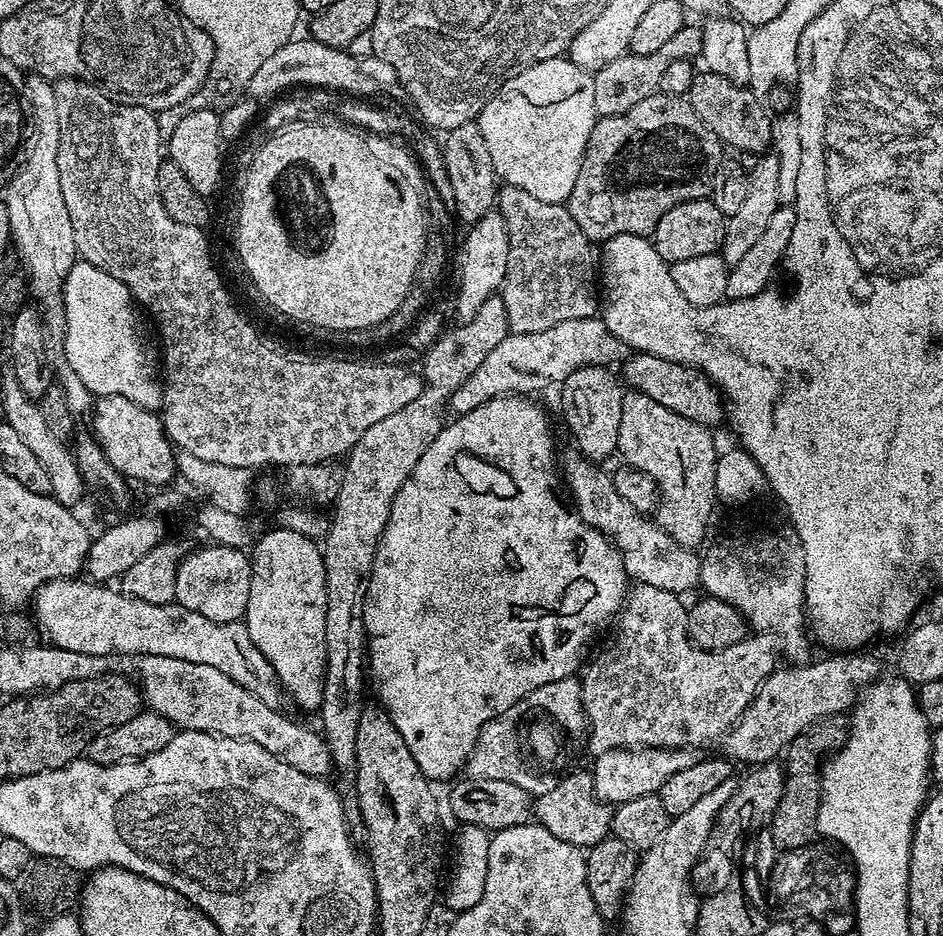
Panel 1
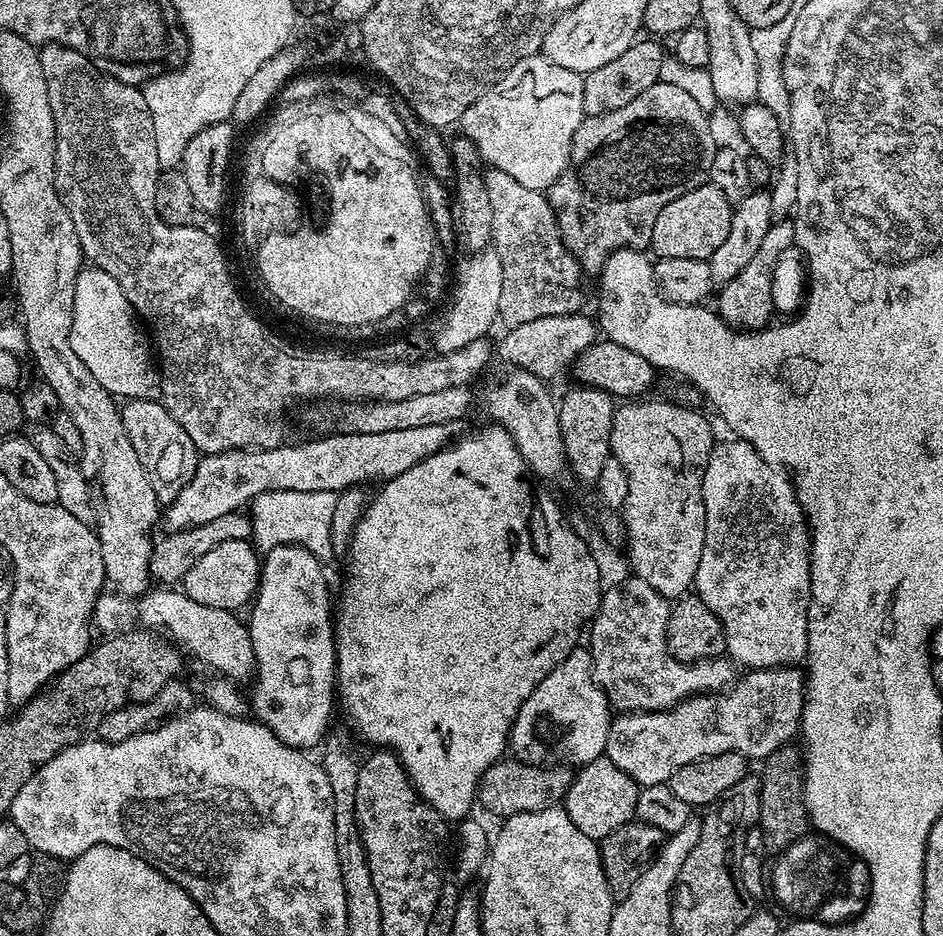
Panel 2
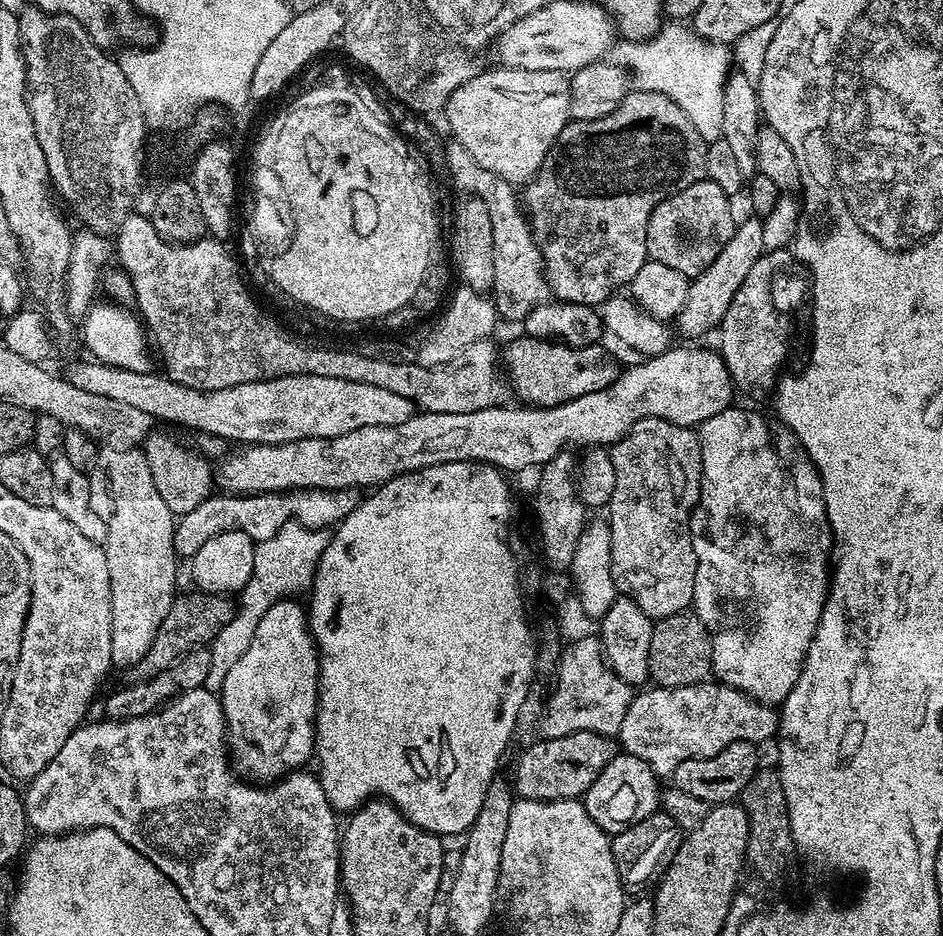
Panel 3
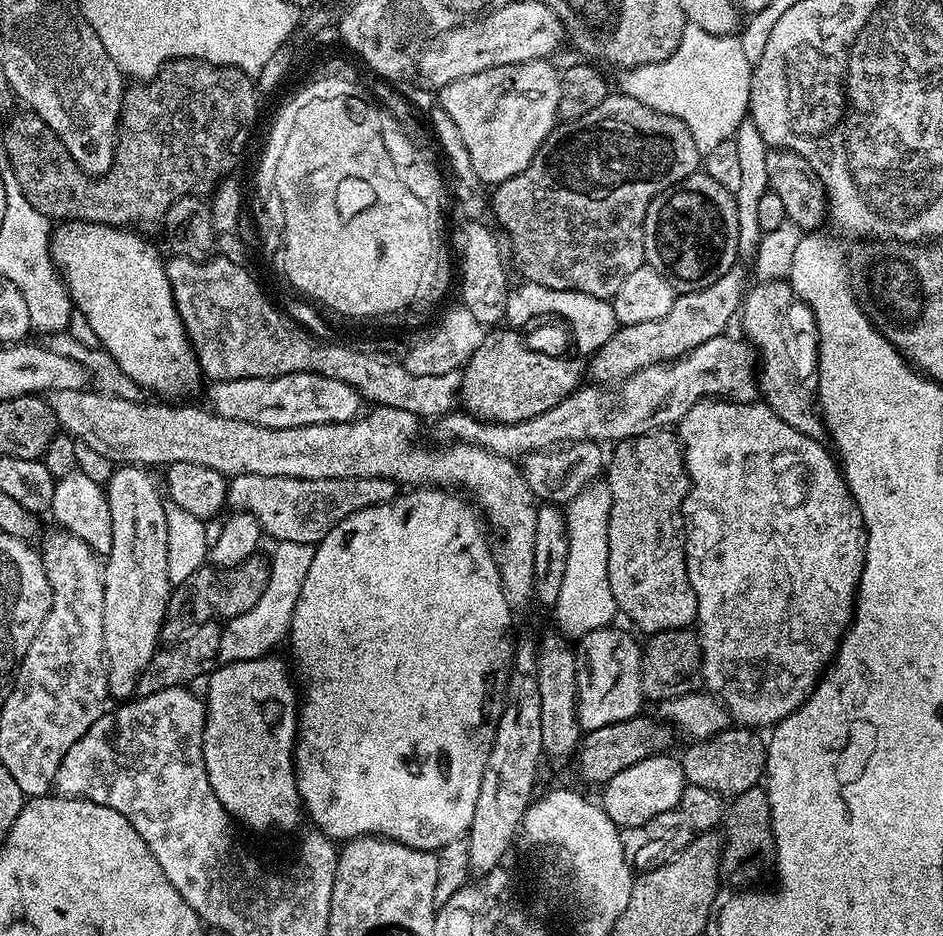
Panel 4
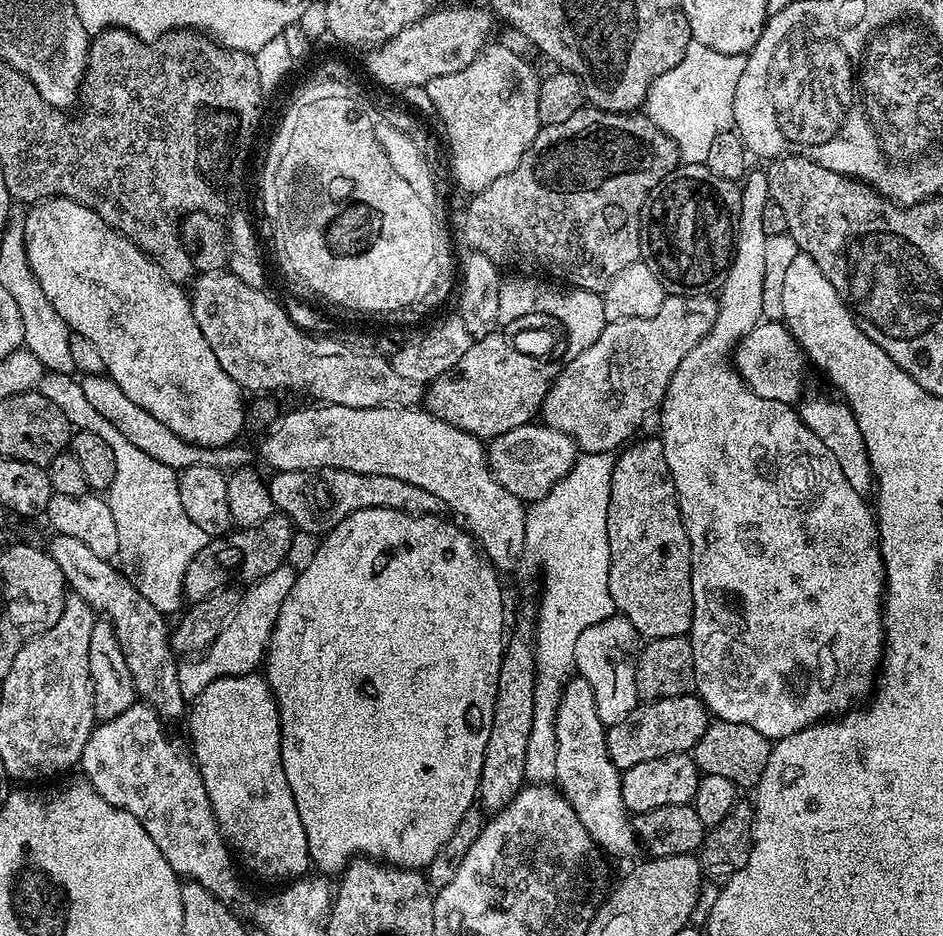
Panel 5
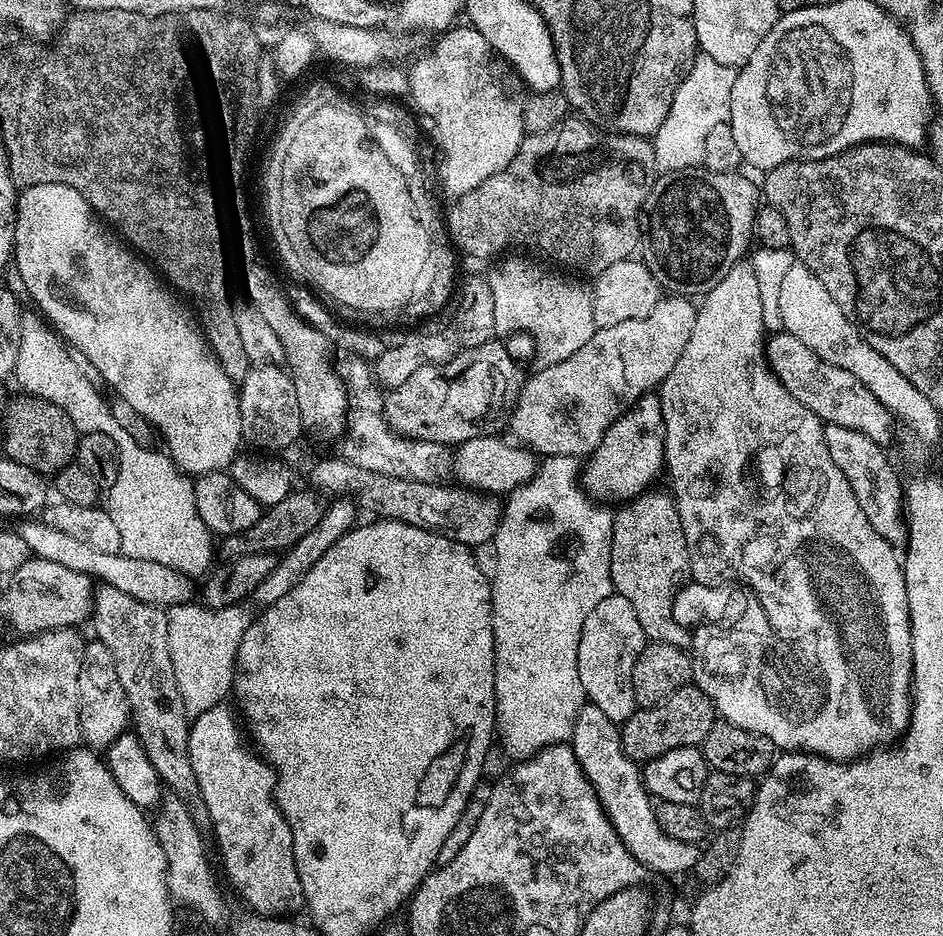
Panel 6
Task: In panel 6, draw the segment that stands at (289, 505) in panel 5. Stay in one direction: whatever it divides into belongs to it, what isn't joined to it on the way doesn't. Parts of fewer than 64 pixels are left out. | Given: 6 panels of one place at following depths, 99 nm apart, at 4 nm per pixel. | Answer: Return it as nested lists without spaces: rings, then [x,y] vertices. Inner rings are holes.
[[[335,459],[320,460],[312,468],[311,487],[325,497],[354,498],[363,511],[365,508],[366,511],[373,512],[373,517],[406,522],[419,528],[431,528],[434,532],[447,534],[460,544],[467,544],[473,550],[479,549],[479,544],[487,545],[496,535],[502,504],[495,495],[481,494],[462,486],[446,488],[442,482],[427,484],[421,480],[362,474],[360,468],[349,460]]]

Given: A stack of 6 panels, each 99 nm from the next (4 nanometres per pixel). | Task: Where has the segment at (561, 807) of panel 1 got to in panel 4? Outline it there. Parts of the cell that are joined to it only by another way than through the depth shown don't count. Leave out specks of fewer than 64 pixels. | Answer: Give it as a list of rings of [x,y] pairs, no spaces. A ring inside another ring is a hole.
[[[657,754],[642,758],[642,762],[634,762],[626,770],[618,770],[614,778],[610,778],[603,785],[604,800],[602,807],[604,812],[623,830],[630,826],[642,826],[642,822],[650,822],[658,814],[679,809],[682,790],[686,783],[684,771],[679,759],[674,755]]]

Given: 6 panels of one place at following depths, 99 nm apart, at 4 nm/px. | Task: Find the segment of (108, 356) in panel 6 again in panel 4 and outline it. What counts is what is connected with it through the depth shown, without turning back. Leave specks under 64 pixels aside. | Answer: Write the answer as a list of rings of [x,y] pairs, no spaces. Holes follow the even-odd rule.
[[[65,220],[57,223],[51,233],[52,260],[67,285],[75,311],[84,315],[89,330],[100,339],[97,340],[99,347],[105,348],[145,393],[161,392],[164,398],[184,396],[202,381],[200,364],[176,309],[165,257],[160,257],[154,245],[147,244],[132,232],[135,231],[89,220]]]

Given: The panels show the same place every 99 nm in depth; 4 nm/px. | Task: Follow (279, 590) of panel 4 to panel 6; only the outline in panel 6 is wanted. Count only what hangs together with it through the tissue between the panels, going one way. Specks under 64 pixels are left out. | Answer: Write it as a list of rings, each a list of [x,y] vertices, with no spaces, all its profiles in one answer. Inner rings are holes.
[[[174,604],[167,609],[174,677],[187,715],[192,718],[229,699],[236,678],[238,648],[254,619],[253,613],[248,613],[244,606],[233,606],[205,611],[204,620],[200,620],[201,605],[197,604]]]

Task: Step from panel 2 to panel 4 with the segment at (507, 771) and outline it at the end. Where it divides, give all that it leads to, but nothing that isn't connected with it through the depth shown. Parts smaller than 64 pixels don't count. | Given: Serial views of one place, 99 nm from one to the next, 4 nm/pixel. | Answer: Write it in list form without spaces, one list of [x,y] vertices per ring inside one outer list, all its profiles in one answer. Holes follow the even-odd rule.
[[[641,714],[617,724],[602,726],[593,732],[584,732],[580,747],[574,753],[581,778],[603,786],[610,778],[614,778],[614,774],[618,774],[618,770],[626,770],[634,766],[634,762],[642,762],[642,758],[647,756],[663,753],[668,744],[668,736],[664,733],[665,725],[659,719],[647,720],[646,716]]]

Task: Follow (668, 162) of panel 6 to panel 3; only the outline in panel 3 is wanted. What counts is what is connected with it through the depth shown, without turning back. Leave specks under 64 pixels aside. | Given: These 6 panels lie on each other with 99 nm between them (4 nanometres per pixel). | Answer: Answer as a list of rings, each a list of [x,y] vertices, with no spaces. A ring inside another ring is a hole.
[[[668,22],[648,40],[615,41],[604,60],[627,70],[639,91],[662,94],[678,103],[698,134],[709,144],[721,139],[724,133],[724,84],[732,68],[731,53],[725,45],[704,40],[691,27],[685,26],[682,22]]]

